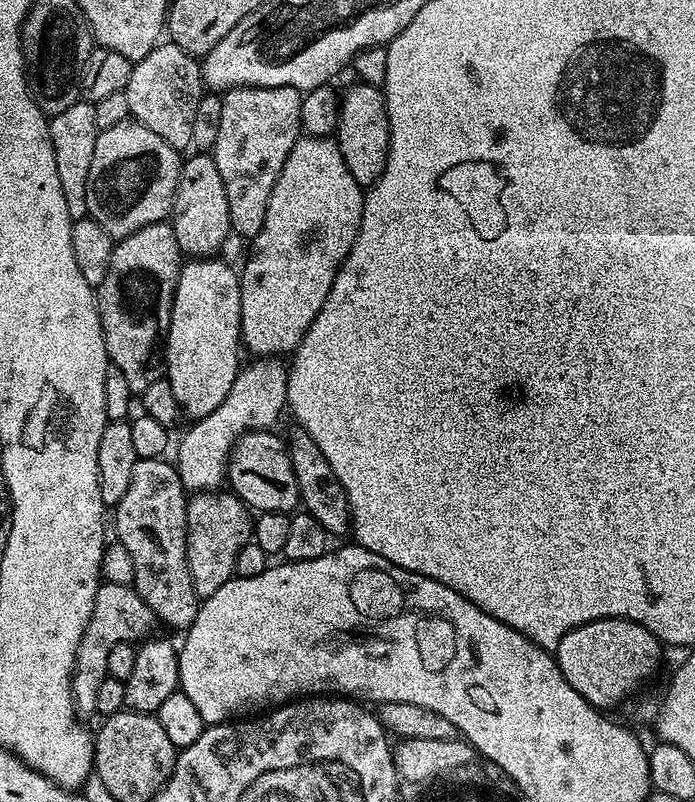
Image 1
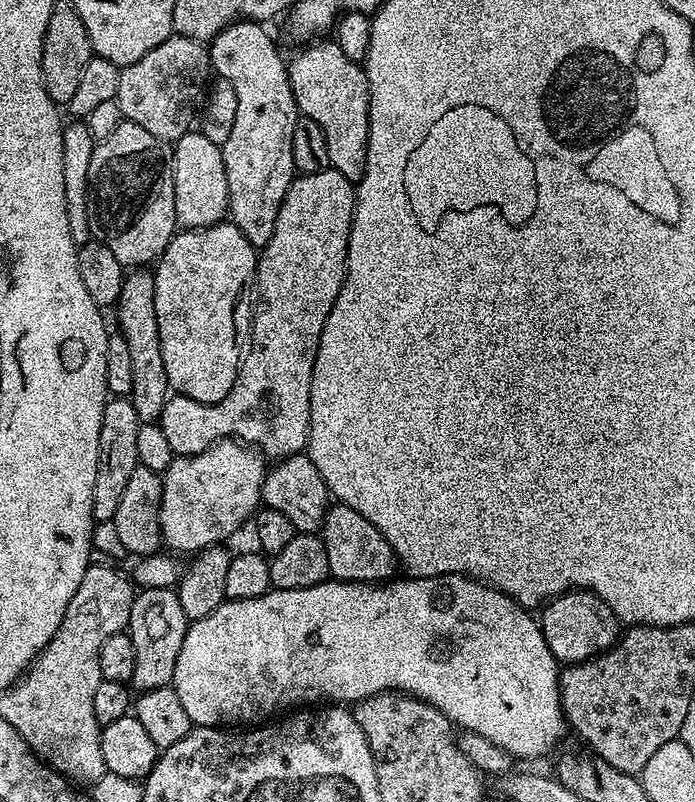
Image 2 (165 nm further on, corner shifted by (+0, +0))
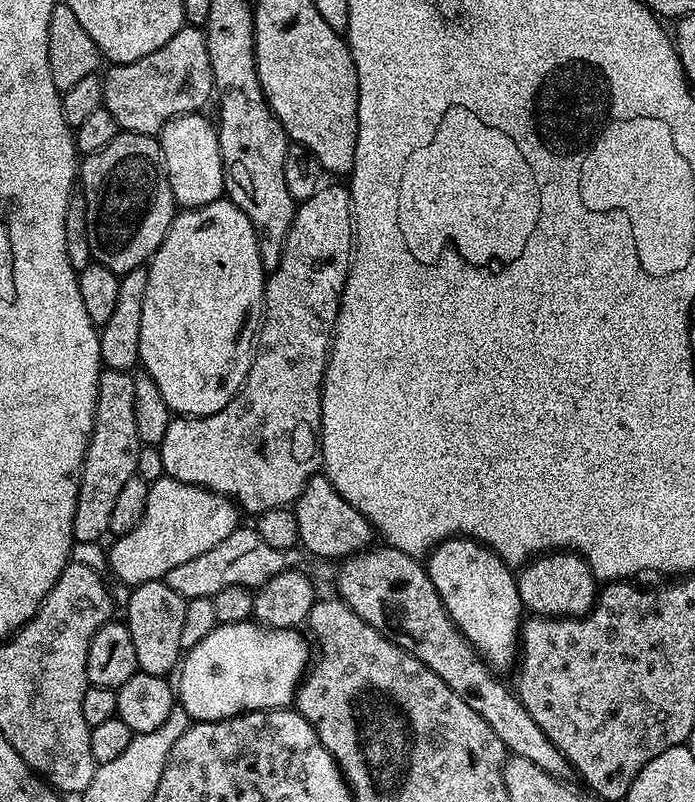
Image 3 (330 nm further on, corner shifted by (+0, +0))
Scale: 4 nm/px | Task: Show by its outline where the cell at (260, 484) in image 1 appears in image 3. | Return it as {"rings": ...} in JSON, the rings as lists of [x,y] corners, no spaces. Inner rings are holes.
{"rings":[[[317,474],[310,478],[308,485],[297,498],[294,511],[298,518],[298,534],[303,551],[312,556],[321,556],[324,560],[343,561],[355,552],[362,552],[373,543],[374,529],[368,519],[365,518],[350,502],[346,502],[334,490],[334,486],[328,481],[327,476]]]}

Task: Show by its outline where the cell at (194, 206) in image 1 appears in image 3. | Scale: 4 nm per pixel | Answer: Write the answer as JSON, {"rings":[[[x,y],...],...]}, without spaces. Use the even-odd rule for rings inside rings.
{"rings":[[[204,114],[175,116],[158,134],[158,143],[172,196],[181,209],[201,208],[225,195],[220,134]]]}

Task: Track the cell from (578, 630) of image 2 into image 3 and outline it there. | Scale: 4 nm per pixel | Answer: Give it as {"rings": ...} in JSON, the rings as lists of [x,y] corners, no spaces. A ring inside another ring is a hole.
{"rings":[[[571,550],[545,552],[523,565],[516,576],[520,601],[538,616],[584,616],[596,605],[598,581],[583,556]]]}

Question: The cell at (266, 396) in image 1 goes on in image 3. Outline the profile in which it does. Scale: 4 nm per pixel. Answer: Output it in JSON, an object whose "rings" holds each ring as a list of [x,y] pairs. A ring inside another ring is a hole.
{"rings":[[[164,475],[148,485],[146,514],[142,522],[115,537],[117,540],[108,552],[108,564],[113,574],[127,586],[164,580],[174,566],[190,562],[190,558],[198,558],[198,554],[206,554],[206,550],[230,538],[230,534],[241,527],[240,516],[241,509],[221,492],[178,482]]]}

